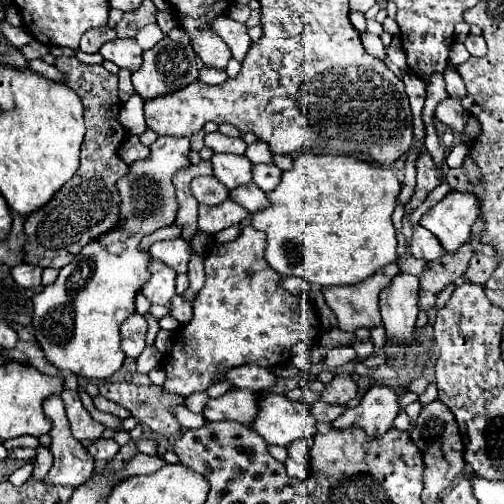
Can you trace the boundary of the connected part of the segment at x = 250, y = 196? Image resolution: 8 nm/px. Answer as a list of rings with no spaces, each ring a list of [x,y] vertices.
[[[254,183],[248,185],[240,185],[236,189],[230,191],[230,199],[236,201],[238,205],[246,207],[250,213],[256,213],[264,207],[268,207],[268,197],[264,191],[260,191],[260,187],[256,187]]]

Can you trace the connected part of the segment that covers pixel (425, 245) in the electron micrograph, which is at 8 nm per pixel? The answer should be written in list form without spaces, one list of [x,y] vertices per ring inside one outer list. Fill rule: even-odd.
[[[412,225],[412,237],[408,247],[416,259],[424,259],[424,261],[432,261],[444,255],[444,249],[440,247],[438,239],[432,233],[428,233],[422,225]]]

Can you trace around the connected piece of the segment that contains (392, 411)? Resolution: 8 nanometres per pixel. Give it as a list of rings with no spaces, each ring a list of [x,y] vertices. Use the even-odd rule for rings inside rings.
[[[374,385],[364,395],[360,407],[346,409],[332,425],[336,429],[348,429],[348,427],[358,425],[368,435],[380,437],[392,427],[398,413],[400,413],[400,403],[398,403],[392,387],[390,385]]]

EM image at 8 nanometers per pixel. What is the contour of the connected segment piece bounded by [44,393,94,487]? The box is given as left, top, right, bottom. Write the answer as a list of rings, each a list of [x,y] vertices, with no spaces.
[[[58,393],[44,399],[44,413],[52,421],[50,429],[50,451],[54,455],[54,465],[46,475],[46,483],[80,487],[94,473],[94,459],[88,455],[82,443],[72,439],[68,431],[68,419]]]

